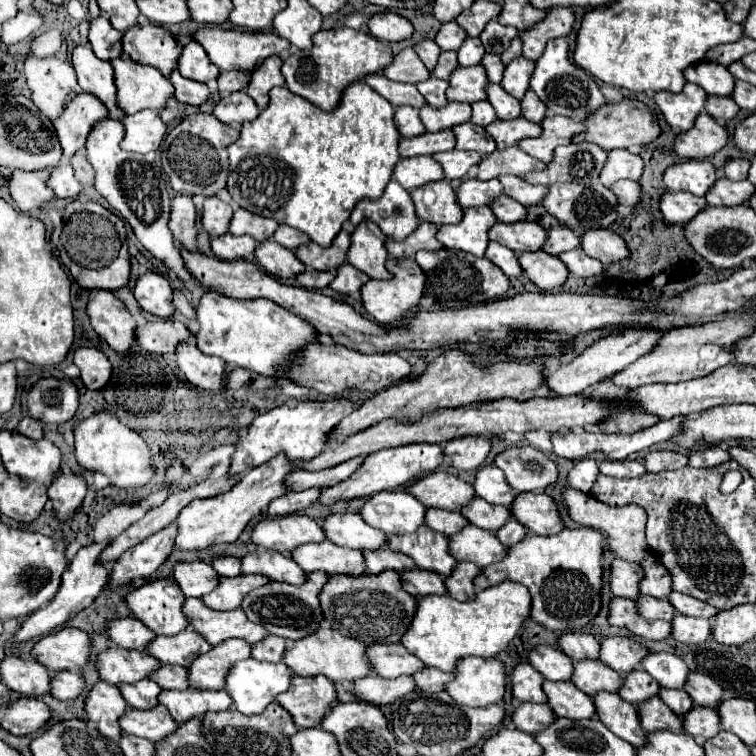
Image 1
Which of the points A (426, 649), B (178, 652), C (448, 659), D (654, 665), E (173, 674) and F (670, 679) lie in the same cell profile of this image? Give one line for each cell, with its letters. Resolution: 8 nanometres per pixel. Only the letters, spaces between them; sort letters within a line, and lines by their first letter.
A C
B
D F
E

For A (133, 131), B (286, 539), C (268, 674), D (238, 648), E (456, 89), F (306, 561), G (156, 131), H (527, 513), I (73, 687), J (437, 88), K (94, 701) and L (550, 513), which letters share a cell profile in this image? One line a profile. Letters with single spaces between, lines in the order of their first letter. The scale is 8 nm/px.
A G
B
C
D
E
F
H L
I
J
K

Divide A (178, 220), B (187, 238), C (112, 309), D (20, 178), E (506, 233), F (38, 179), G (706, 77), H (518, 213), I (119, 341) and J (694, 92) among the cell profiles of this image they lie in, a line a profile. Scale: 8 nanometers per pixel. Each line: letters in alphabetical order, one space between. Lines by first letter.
A B
C I
D F
E
G
H
J

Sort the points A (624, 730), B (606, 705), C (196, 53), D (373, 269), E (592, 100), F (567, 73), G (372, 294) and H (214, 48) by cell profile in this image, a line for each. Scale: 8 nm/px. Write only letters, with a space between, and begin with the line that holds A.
A B
C
D
E F
G
H

